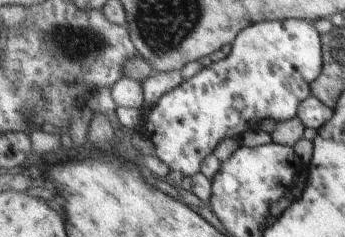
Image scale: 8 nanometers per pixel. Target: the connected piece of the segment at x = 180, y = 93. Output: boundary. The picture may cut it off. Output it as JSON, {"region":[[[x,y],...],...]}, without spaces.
{"region":[[[291,19],[291,21],[265,21],[265,23],[257,23],[251,25],[249,29],[245,29],[245,33],[241,33],[241,37],[237,37],[237,41],[233,44],[231,53],[219,62],[213,62],[210,66],[203,68],[191,79],[183,81],[178,87],[170,90],[162,95],[161,103],[175,103],[175,117],[183,119],[183,123],[187,125],[187,173],[184,176],[195,176],[208,156],[213,154],[213,150],[217,147],[220,141],[232,137],[238,139],[242,133],[247,130],[260,129],[259,126],[263,119],[275,119],[278,122],[284,122],[293,119],[297,116],[300,104],[307,100],[312,95],[310,90],[311,82],[319,77],[323,61],[321,61],[321,40],[317,29],[309,23],[309,21],[299,21],[299,19]]]}

